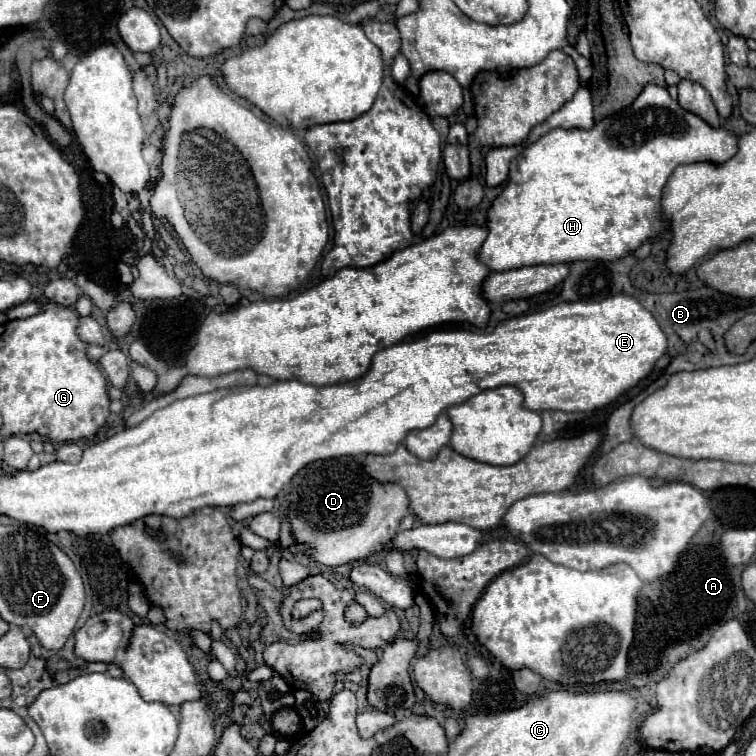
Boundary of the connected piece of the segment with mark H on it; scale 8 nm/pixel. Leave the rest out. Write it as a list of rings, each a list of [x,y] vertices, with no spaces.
[[[646,85],[644,87],[644,91],[638,95],[638,99],[630,105],[630,107],[626,107],[626,109],[622,109],[622,111],[618,111],[618,113],[614,113],[614,115],[610,115],[610,117],[606,117],[606,119],[602,119],[602,121],[598,121],[598,123],[594,123],[594,127],[592,129],[552,129],[550,133],[546,133],[544,137],[540,137],[536,143],[532,143],[532,145],[528,145],[524,151],[522,151],[522,155],[520,155],[520,159],[518,157],[514,157],[512,159],[512,163],[510,163],[510,175],[508,175],[508,181],[506,181],[506,187],[502,189],[502,193],[492,201],[492,205],[490,205],[490,209],[488,209],[488,221],[486,221],[486,227],[488,227],[488,237],[486,237],[486,241],[482,243],[482,247],[480,247],[480,253],[478,253],[478,259],[486,265],[486,267],[490,267],[492,271],[510,271],[510,269],[520,269],[520,267],[530,267],[530,265],[558,265],[558,263],[572,263],[572,261],[618,261],[618,259],[622,259],[622,257],[626,257],[628,253],[632,253],[632,251],[636,251],[646,239],[652,239],[654,235],[658,235],[660,231],[664,231],[668,225],[660,219],[660,197],[662,197],[662,189],[664,189],[664,185],[666,185],[666,181],[668,181],[668,177],[670,177],[670,173],[678,167],[678,165],[682,165],[682,163],[698,163],[698,161],[714,161],[714,163],[724,163],[724,161],[728,161],[732,155],[736,153],[736,137],[730,133],[730,131],[726,131],[726,129],[714,129],[714,127],[710,127],[708,123],[704,123],[700,117],[696,117],[694,113],[690,113],[690,111],[684,111],[672,97],[670,97],[670,93],[668,93],[668,87],[660,87],[660,85]]]

